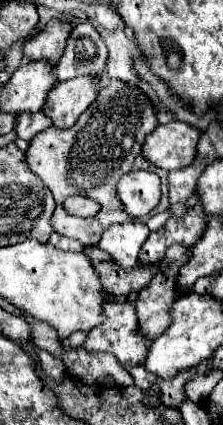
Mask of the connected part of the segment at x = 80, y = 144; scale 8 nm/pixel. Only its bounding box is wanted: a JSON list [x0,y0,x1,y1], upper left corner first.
[26,79,168,247]

